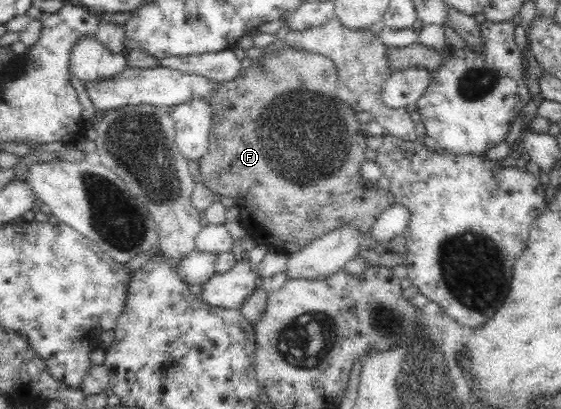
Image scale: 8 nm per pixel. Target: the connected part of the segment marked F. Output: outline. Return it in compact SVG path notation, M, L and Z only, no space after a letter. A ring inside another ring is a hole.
M284 46L275 54L264 54L258 59L253 59L249 68L242 68L235 80L222 82L217 85L217 90L211 95L209 105L212 107L212 127L209 131L209 148L207 154L201 159L199 168L201 171L202 183L212 190L214 194L218 193L222 197L232 197L236 201L237 207L242 207L248 211L246 219L246 230L256 243L266 245L285 252L288 255L300 251L306 247L313 239L326 235L332 229L342 225L353 225L361 231L361 248L357 253L358 257L363 257L370 266L382 266L392 268L395 265L405 265L406 263L406 244L402 235L396 236L388 243L378 243L372 236L371 231L378 216L396 203L394 194L391 190L381 191L379 185L373 181L366 181L359 173L360 166L365 160L364 153L368 149L366 145L367 134L365 125L356 119L356 111L346 106L337 97L337 71L334 62L323 55L304 51L294 50Z

